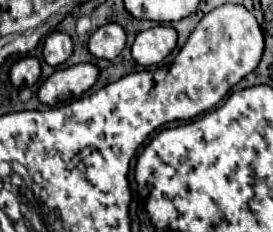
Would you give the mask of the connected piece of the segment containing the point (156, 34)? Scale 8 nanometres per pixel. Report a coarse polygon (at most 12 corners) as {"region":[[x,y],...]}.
{"region":[[172,26],[136,34],[132,58],[140,66],[160,64],[176,48]]}

